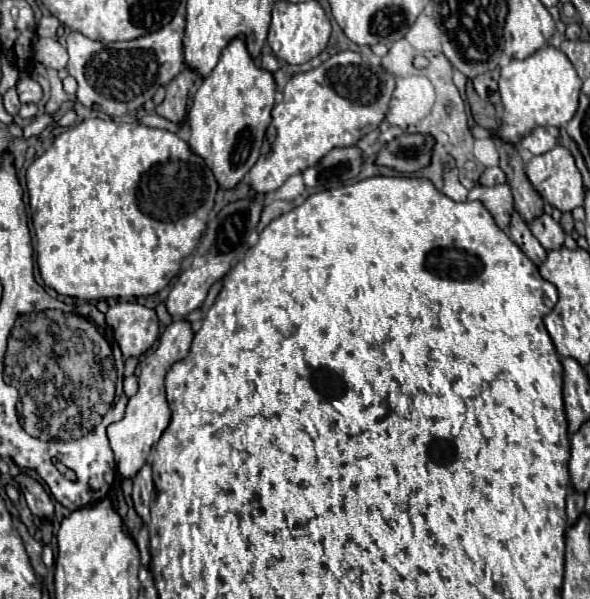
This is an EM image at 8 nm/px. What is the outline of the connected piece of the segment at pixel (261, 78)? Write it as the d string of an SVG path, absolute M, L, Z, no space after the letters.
M236 36L234 40L230 40L230 44L222 50L216 68L202 80L202 86L196 90L188 114L190 130L192 130L188 142L192 146L192 152L200 154L208 162L208 166L212 166L212 172L216 174L216 180L222 188L234 188L240 180L246 178L248 170L256 164L266 128L272 120L270 110L274 108L274 96L276 96L276 80L272 72L260 68L256 64L256 58L250 56L244 36Z

